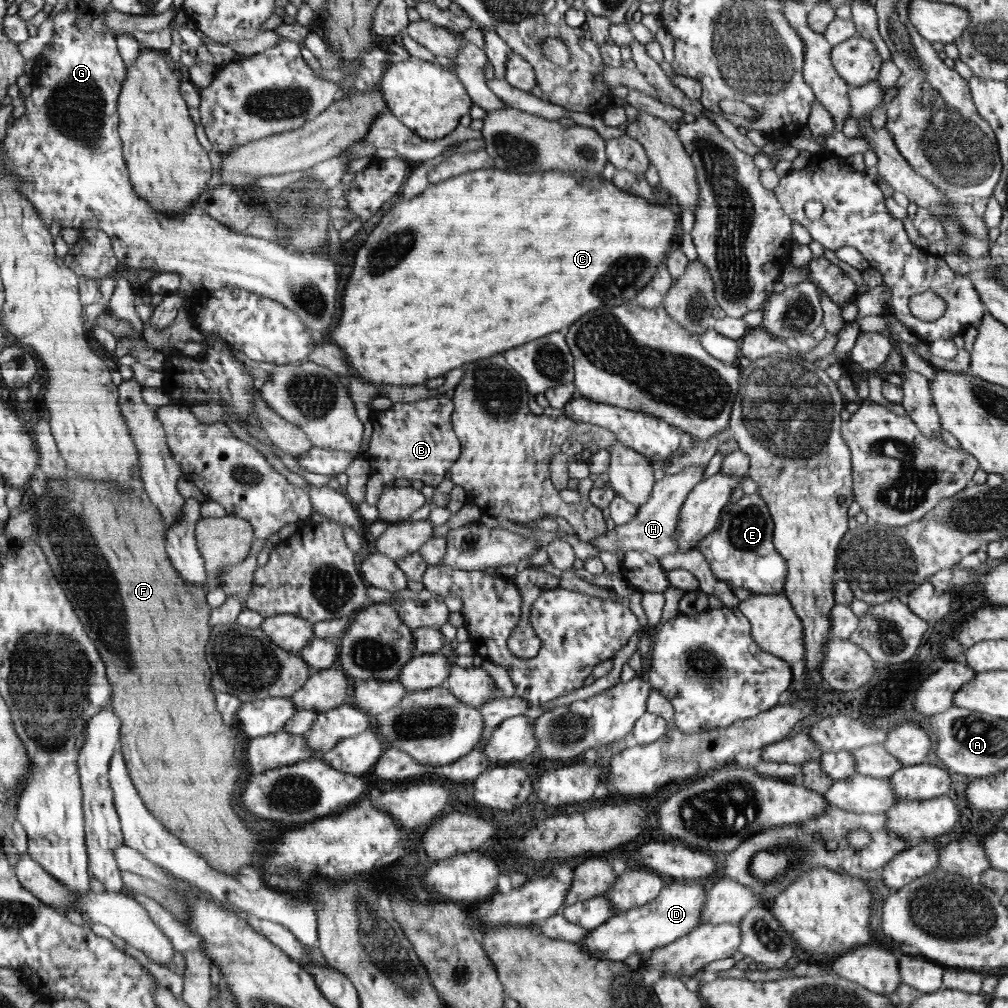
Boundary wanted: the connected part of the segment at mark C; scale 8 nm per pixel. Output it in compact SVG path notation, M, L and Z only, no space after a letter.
M482 168L454 176L442 182L425 185L422 194L410 200L403 199L386 212L381 221L370 232L366 241L359 248L348 277L348 284L342 296L342 315L336 329L330 333L330 342L342 348L348 368L356 372L360 382L372 382L374 386L398 384L398 386L418 386L436 378L438 374L446 374L454 368L462 368L470 360L490 358L502 355L510 348L532 342L536 339L558 332L574 324L580 316L596 310L600 306L618 308L624 303L635 300L666 260L666 250L670 248L670 240L674 236L674 214L666 210L664 204L644 200L634 196L632 192L620 190L612 181L598 176L566 176L566 172L530 172L530 174L510 174L506 170Z

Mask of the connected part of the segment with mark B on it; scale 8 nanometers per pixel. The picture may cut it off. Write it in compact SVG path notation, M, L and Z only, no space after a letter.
M445 396L416 402L396 402L382 412L372 414L373 433L365 457L370 467L365 502L376 505L384 492L384 483L397 478L422 480L425 486L438 487L450 467L461 456L461 440L453 429L454 403Z

